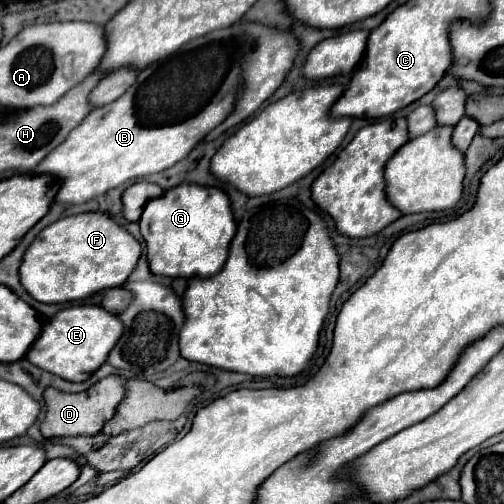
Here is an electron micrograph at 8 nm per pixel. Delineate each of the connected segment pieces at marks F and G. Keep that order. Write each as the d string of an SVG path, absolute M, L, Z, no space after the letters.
M105 213L63 217L45 227L27 247L21 261L21 285L41 303L67 303L87 299L103 289L127 281L141 255L141 245Z
M181 183L161 197L151 199L139 219L147 241L147 261L153 275L211 277L225 265L229 243L235 235L235 219L229 197L215 187Z

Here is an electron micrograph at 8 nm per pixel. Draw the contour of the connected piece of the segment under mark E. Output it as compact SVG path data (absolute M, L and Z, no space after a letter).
M73 305L55 313L25 353L25 359L35 367L49 371L67 381L85 381L99 365L105 363L107 353L113 349L123 333L121 321L99 305Z

